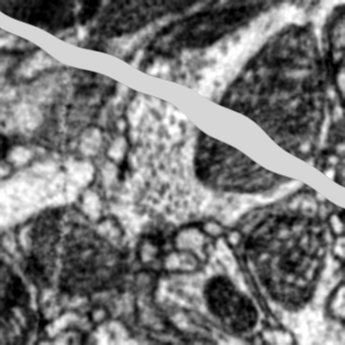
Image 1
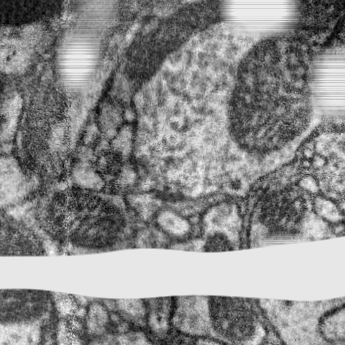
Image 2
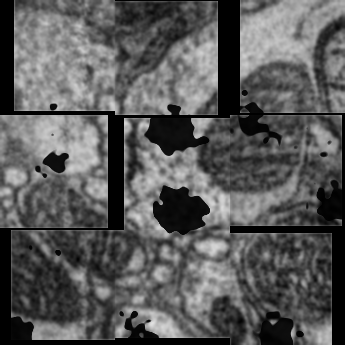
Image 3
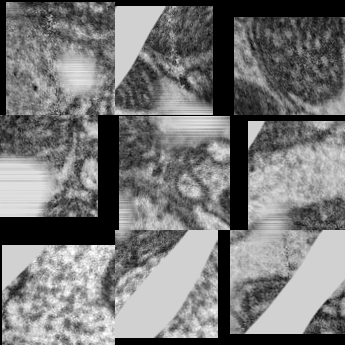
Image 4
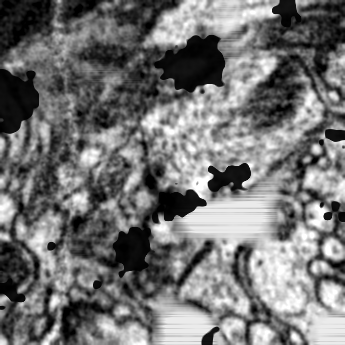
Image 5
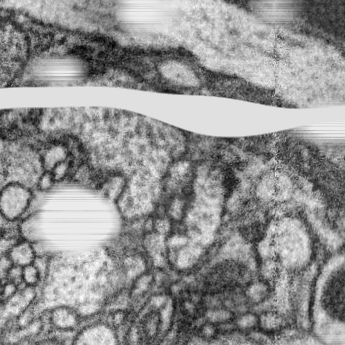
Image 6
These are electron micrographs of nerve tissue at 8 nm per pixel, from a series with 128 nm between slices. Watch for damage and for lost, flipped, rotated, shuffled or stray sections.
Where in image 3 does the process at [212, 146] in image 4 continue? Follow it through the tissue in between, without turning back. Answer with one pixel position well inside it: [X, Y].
[214, 248]

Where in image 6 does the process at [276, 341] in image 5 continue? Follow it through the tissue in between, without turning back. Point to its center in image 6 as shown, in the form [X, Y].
[98, 341]

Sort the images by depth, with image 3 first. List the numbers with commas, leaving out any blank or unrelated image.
3, 4, 1, 2, 5, 6

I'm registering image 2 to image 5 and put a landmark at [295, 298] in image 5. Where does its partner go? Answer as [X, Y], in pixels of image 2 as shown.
[294, 326]

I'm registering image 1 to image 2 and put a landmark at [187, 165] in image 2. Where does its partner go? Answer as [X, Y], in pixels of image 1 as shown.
[174, 196]

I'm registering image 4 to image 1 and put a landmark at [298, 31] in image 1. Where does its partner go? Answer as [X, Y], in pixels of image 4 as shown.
[337, 202]

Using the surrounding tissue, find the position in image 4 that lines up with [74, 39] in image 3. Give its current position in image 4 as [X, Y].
[42, 30]

